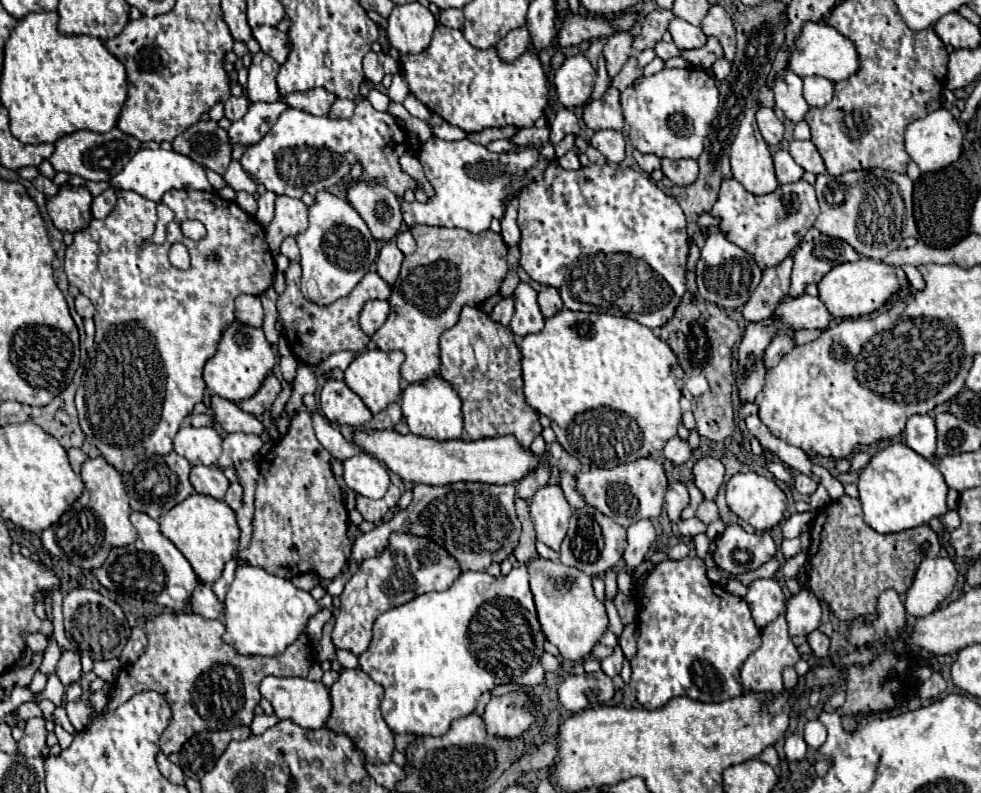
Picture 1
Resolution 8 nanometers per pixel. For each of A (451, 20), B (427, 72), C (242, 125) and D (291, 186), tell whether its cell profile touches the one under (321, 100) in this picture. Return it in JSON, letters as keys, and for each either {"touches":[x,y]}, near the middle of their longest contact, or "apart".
{"A":"apart","B":"apart","C":{"touches":[285,103]},"D":{"touches":[307,112]}}

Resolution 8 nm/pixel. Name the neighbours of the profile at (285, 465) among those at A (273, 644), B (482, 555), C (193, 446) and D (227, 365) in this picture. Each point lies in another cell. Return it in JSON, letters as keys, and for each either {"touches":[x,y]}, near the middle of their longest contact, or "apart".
{"A":{"touches":[267,571]},"B":{"touches":[350,551]},"C":"apart","D":"apart"}

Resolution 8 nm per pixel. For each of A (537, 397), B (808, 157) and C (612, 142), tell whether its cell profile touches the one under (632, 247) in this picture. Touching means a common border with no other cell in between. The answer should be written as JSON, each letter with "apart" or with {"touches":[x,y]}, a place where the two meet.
{"A":{"touches":[610,314]},"B":"apart","C":{"touches":[611,162]}}

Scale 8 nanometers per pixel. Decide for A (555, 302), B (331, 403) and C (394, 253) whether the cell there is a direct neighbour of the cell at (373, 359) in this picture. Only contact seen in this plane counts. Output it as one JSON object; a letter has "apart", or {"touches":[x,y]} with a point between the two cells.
{"A":"apart","B":{"touches":[358,396]},"C":"apart"}

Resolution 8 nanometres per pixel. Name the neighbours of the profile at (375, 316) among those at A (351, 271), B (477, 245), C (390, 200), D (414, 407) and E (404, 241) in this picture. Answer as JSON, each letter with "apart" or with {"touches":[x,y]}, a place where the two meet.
{"A":"apart","B":{"touches":[386,318]},"C":"apart","D":"apart","E":"apart"}

